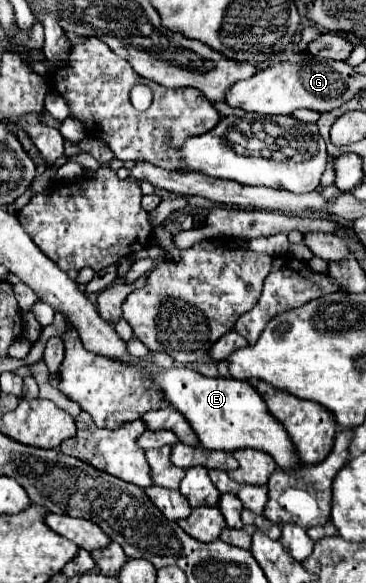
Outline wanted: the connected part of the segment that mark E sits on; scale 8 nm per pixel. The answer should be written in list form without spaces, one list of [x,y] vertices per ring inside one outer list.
[[[176,366],[162,372],[152,372],[150,378],[162,388],[164,402],[178,408],[186,416],[204,448],[226,452],[234,452],[238,448],[254,448],[270,454],[286,472],[302,468],[302,462],[296,454],[294,444],[290,442],[286,428],[278,424],[278,420],[270,414],[266,402],[258,396],[256,388],[252,388],[246,380],[206,378],[196,370]]]

